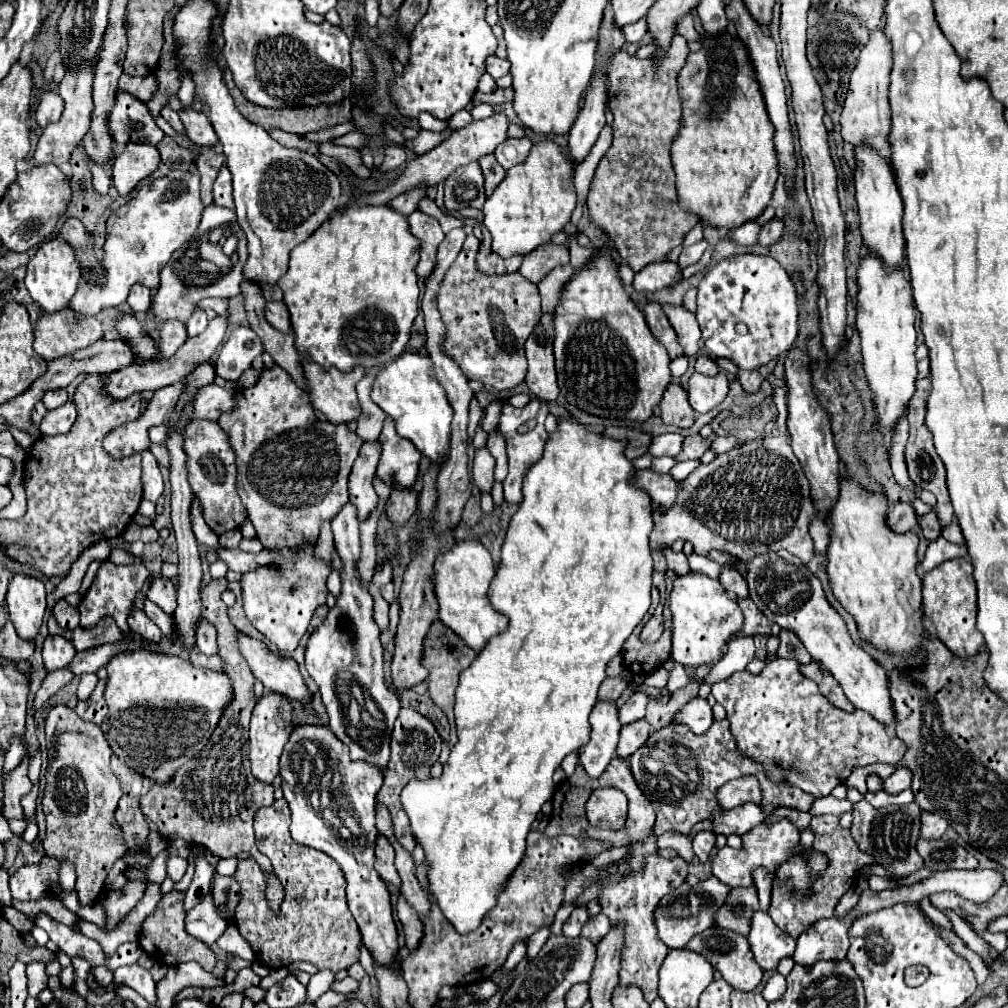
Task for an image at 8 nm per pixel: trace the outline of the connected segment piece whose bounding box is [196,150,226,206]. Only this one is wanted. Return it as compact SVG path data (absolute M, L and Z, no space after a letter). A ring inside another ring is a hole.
M200 150L200 156L196 160L196 168L200 172L200 194L202 194L202 204L210 206L214 204L214 196L212 196L212 184L218 176L218 170L222 168L222 164L226 162L222 152L214 152L214 150Z

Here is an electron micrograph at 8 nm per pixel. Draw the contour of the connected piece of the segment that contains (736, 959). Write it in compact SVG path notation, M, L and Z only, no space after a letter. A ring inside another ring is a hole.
M710 928L710 930L704 930L702 934L696 934L688 944L686 944L686 950L692 950L692 952L698 952L702 954L712 966L714 970L718 970L722 974L722 978L736 990L742 990L742 992L750 992L754 990L760 980L762 980L762 968L754 962L752 954L750 954L750 946L748 946L748 940L738 934L738 932L732 932L732 930L726 930L726 928Z

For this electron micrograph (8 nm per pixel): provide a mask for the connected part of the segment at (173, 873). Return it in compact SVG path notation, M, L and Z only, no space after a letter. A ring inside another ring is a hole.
M168 856L166 870L168 870L168 878L170 878L172 882L178 882L178 880L184 876L186 868L188 868L188 860L184 860L184 858L180 858L180 856Z

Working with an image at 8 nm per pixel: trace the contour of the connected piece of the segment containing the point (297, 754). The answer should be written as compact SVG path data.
M298 724L284 746L280 758L280 778L284 798L292 812L292 840L332 856L346 878L346 898L374 962L392 966L398 954L398 932L392 918L390 892L374 868L376 794L382 774L366 762L350 760L342 744L328 726Z

